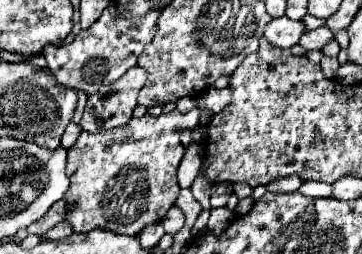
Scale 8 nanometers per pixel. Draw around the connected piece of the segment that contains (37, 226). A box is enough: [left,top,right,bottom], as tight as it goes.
[27,202,65,236]

